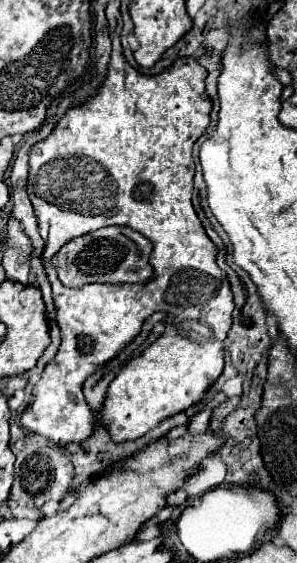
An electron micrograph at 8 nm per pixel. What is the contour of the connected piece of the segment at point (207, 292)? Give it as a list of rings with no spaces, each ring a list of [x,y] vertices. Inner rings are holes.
[[[115,27],[115,33],[109,35],[111,37],[111,43],[113,43],[113,53],[111,53],[111,63],[109,63],[109,75],[107,79],[103,81],[103,87],[99,89],[99,95],[95,95],[93,99],[89,99],[87,103],[83,103],[83,107],[75,107],[75,109],[69,109],[65,113],[65,117],[55,125],[55,131],[51,133],[51,137],[47,137],[45,141],[41,143],[35,143],[35,147],[31,147],[31,153],[29,153],[29,179],[27,179],[27,191],[29,191],[29,197],[31,197],[31,203],[35,207],[35,215],[37,215],[37,221],[39,221],[39,229],[41,229],[41,237],[45,239],[45,251],[43,251],[43,265],[47,267],[47,275],[49,275],[49,281],[53,285],[53,301],[55,301],[55,307],[57,307],[57,323],[61,327],[61,347],[59,347],[59,353],[55,355],[53,361],[49,361],[49,365],[45,367],[39,383],[35,385],[33,389],[33,403],[29,405],[29,409],[23,411],[21,415],[21,423],[31,429],[33,433],[39,433],[43,437],[47,437],[49,441],[57,443],[57,445],[67,445],[67,443],[81,443],[83,439],[87,439],[91,435],[91,409],[89,405],[85,403],[85,397],[83,397],[83,383],[89,375],[95,373],[97,365],[103,365],[107,363],[109,359],[117,357],[117,353],[121,349],[125,349],[141,331],[141,325],[143,321],[153,315],[155,311],[163,311],[163,309],[173,309],[173,319],[171,323],[167,323],[167,329],[165,333],[151,345],[147,347],[137,359],[131,359],[131,363],[127,367],[121,369],[119,377],[115,381],[111,381],[109,385],[109,393],[107,393],[107,399],[105,399],[105,411],[103,411],[103,421],[105,421],[105,427],[109,429],[111,433],[111,439],[115,441],[129,441],[129,439],[137,439],[141,435],[145,435],[149,429],[157,427],[163,419],[171,417],[171,415],[177,415],[181,411],[185,411],[187,407],[195,405],[197,401],[203,399],[205,391],[217,381],[217,377],[223,373],[223,343],[225,343],[225,337],[227,337],[227,331],[231,327],[231,321],[233,321],[233,295],[231,295],[231,287],[229,287],[229,279],[227,275],[215,265],[215,255],[217,255],[217,247],[215,243],[207,237],[193,205],[191,205],[191,195],[193,195],[193,173],[195,173],[195,167],[193,167],[193,157],[191,157],[191,151],[193,151],[193,143],[203,135],[203,131],[207,129],[209,125],[209,113],[211,113],[211,101],[205,93],[205,77],[207,77],[207,71],[191,57],[187,59],[179,59],[171,71],[165,71],[165,73],[159,73],[159,75],[141,75],[139,71],[135,71],[123,57],[123,51],[121,51],[121,43],[119,43],[119,29]],[[105,225],[127,225],[135,231],[139,231],[141,235],[145,235],[151,243],[153,243],[153,253],[151,253],[151,265],[155,269],[155,275],[151,281],[143,283],[143,285],[119,285],[119,287],[111,287],[111,285],[87,285],[87,287],[79,287],[79,289],[69,289],[69,287],[63,287],[59,277],[57,277],[57,271],[55,267],[51,265],[51,257],[55,255],[55,251],[59,251],[65,243],[69,243],[71,239],[75,237],[81,237],[81,235],[87,235],[99,227],[105,227]]]

